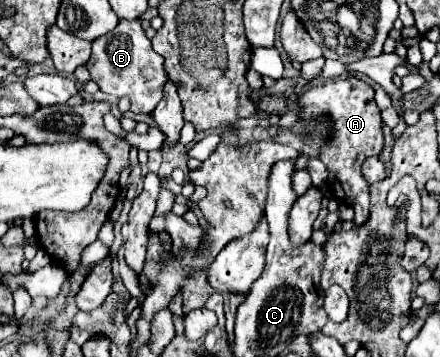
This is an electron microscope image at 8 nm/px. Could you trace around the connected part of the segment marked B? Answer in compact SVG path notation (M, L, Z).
M120 20L120 24L106 36L92 42L92 56L86 64L92 80L98 84L100 92L114 98L126 96L132 102L132 112L150 114L162 100L162 88L168 82L164 70L164 58L152 50L140 20Z

